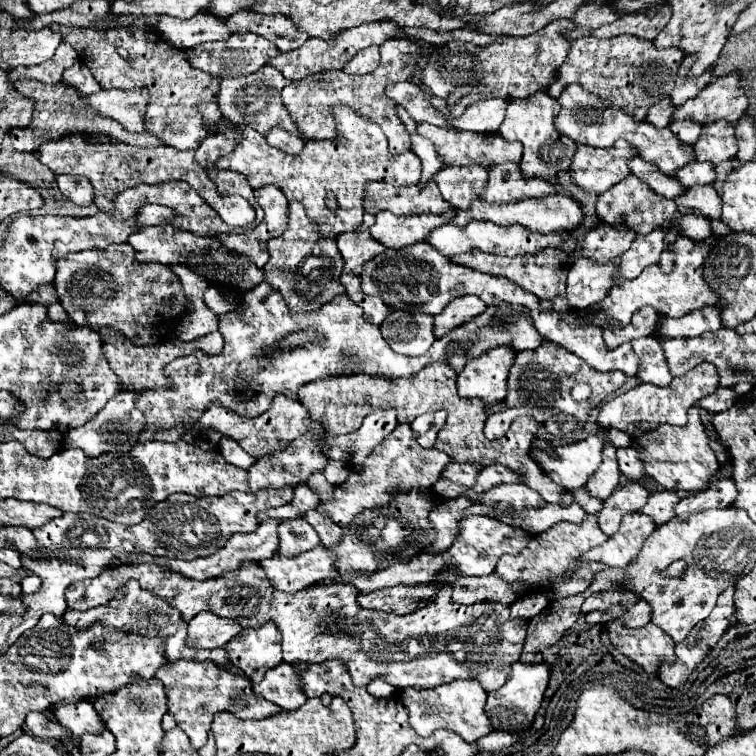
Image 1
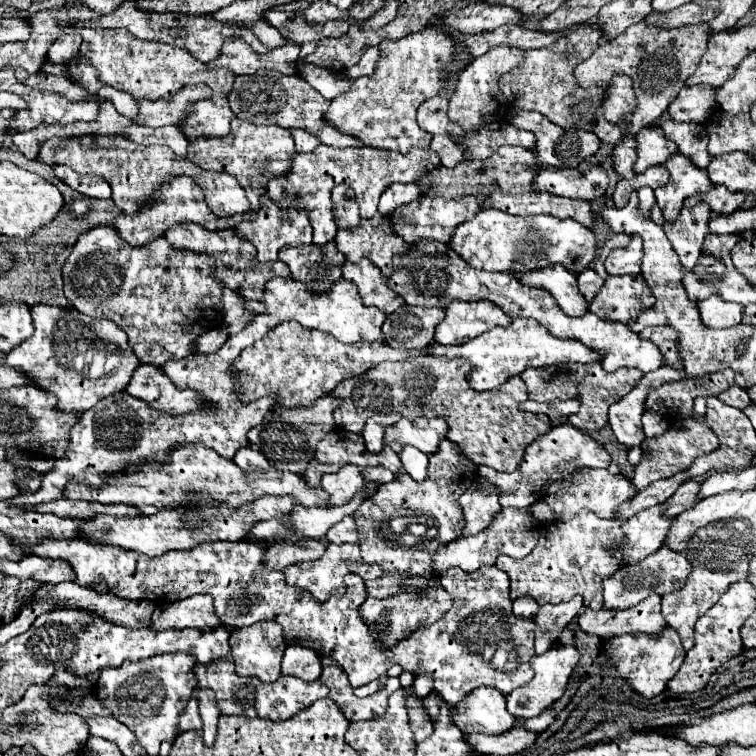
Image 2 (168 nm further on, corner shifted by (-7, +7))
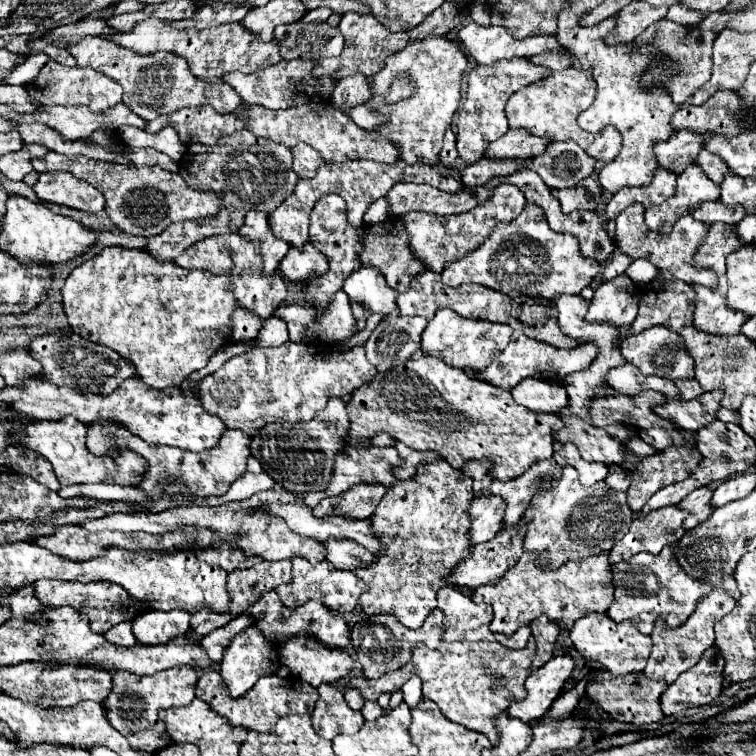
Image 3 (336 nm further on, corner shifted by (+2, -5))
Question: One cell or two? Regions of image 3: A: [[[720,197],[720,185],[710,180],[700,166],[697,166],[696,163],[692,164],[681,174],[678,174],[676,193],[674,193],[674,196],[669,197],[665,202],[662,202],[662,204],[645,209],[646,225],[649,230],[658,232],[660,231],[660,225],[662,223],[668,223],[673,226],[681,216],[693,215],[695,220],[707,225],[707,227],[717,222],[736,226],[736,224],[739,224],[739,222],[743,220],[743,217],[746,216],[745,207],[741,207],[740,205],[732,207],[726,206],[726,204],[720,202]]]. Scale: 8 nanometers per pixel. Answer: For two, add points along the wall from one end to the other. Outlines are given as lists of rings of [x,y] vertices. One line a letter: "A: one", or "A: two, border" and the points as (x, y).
A: two, border (719, 201), (704, 201), (692, 214)

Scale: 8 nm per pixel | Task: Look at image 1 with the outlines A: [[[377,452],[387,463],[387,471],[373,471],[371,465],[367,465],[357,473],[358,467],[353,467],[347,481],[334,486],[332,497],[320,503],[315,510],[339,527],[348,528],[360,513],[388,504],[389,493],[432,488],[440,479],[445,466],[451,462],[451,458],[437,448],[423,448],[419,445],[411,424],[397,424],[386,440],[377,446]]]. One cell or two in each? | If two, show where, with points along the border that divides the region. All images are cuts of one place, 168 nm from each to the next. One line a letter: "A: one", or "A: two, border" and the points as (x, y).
A: one

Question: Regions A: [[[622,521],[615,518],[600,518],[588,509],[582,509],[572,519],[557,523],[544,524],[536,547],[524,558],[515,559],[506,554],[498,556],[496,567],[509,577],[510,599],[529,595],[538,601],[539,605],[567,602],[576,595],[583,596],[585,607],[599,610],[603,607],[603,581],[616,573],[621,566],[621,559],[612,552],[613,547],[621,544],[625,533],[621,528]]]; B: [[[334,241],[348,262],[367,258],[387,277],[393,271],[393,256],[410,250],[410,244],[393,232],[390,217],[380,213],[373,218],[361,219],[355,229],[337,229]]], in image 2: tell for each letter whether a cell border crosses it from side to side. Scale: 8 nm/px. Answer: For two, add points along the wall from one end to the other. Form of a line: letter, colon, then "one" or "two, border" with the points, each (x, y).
A: one
B: one

